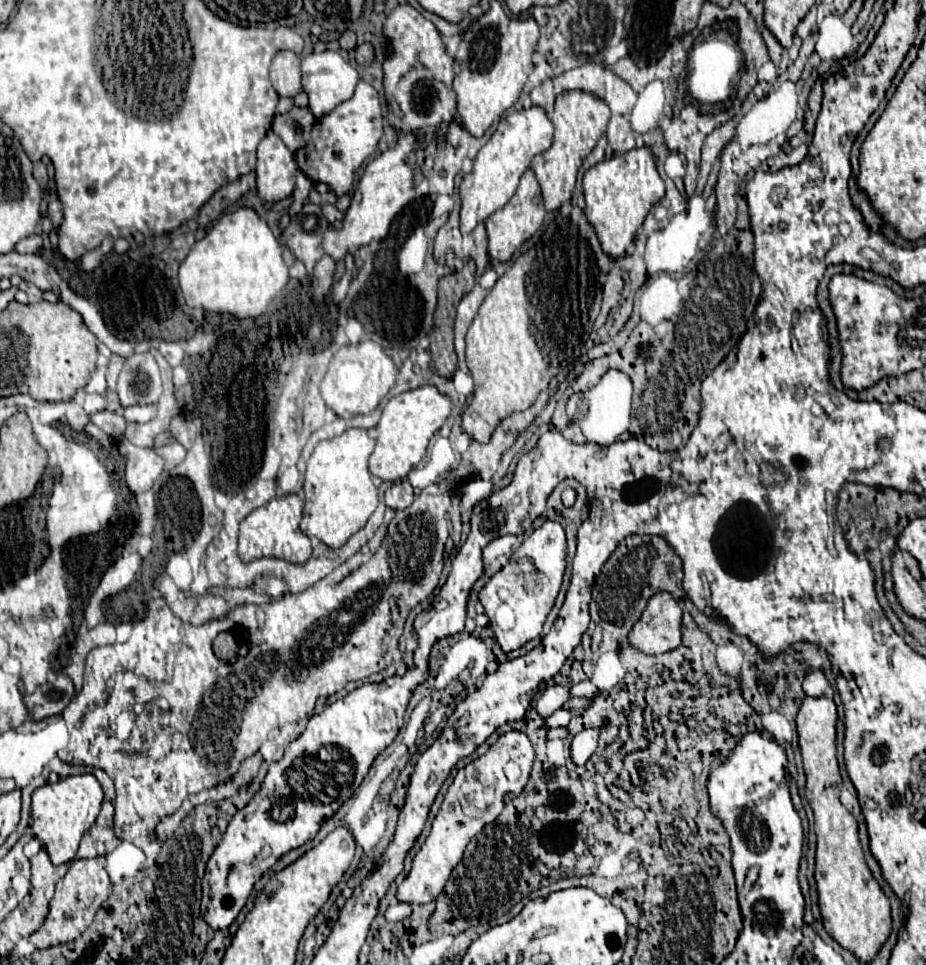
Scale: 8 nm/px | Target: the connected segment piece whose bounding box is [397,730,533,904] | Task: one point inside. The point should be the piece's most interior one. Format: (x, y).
(475, 798)

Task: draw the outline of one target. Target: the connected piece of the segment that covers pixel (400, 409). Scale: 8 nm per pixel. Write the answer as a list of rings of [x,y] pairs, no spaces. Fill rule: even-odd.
[[[425,384],[403,394],[397,394],[387,400],[379,424],[375,426],[377,444],[369,458],[369,472],[381,480],[403,480],[413,466],[425,456],[429,438],[445,424],[447,416],[453,410],[449,396],[441,394],[437,386]]]

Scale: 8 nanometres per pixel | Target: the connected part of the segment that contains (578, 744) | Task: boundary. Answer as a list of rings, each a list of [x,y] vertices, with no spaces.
[[[581,730],[571,740],[571,760],[577,766],[583,766],[597,750],[597,738],[599,738],[599,730]]]

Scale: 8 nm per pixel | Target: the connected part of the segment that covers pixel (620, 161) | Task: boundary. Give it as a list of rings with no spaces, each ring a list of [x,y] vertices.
[[[649,146],[633,148],[625,154],[615,154],[597,162],[583,174],[585,214],[595,228],[599,242],[611,258],[619,258],[627,252],[635,238],[635,232],[643,224],[649,210],[665,196],[665,184],[657,172],[657,160]]]

